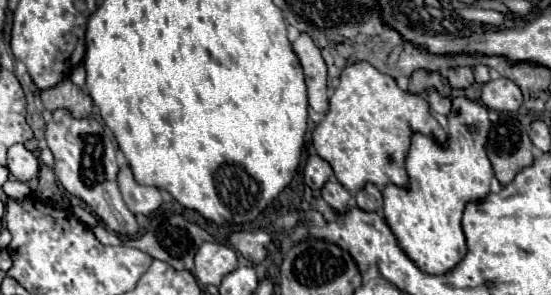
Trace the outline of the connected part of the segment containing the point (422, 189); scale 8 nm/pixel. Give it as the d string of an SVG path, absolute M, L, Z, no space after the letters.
M465 96L451 98L451 112L447 116L447 122L449 130L445 142L437 142L433 136L421 132L411 134L411 148L405 158L405 170L409 176L407 188L395 184L383 186L383 198L385 198L383 216L391 226L391 230L395 232L399 246L405 250L405 254L427 274L445 274L463 258L463 252L467 252L465 236L461 230L463 208L469 200L483 198L489 192L489 182L493 178L493 168L485 154L485 142L489 132L487 108Z

